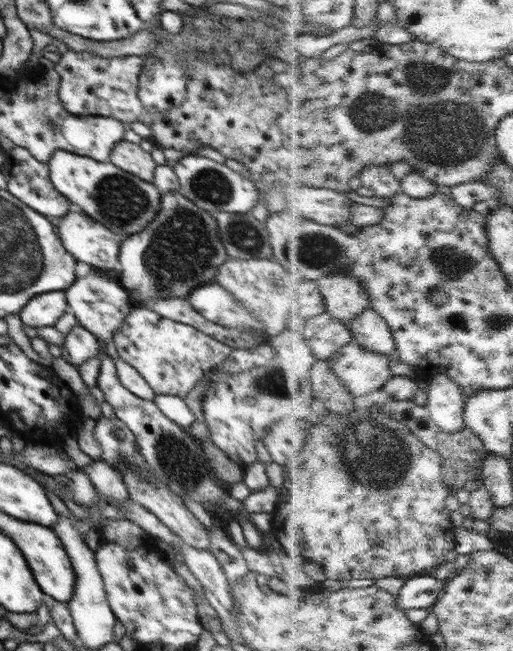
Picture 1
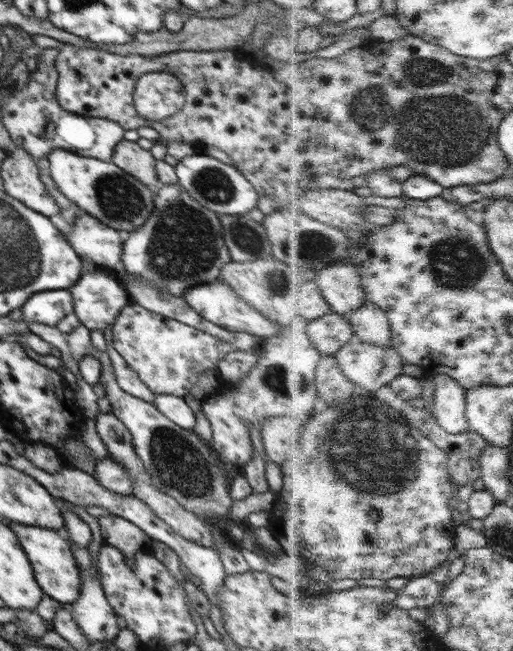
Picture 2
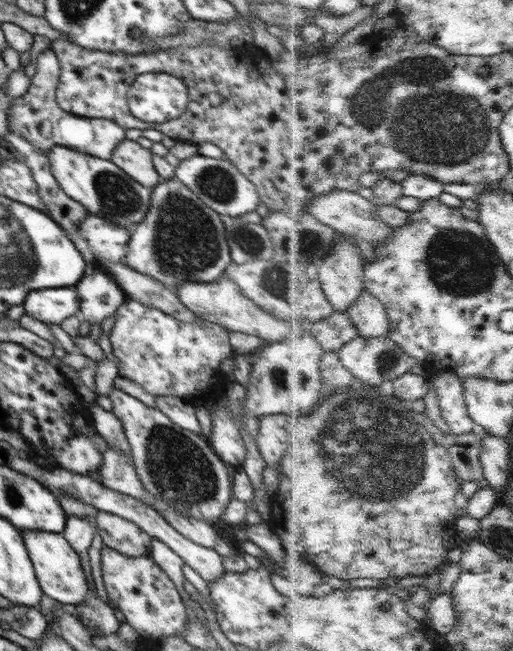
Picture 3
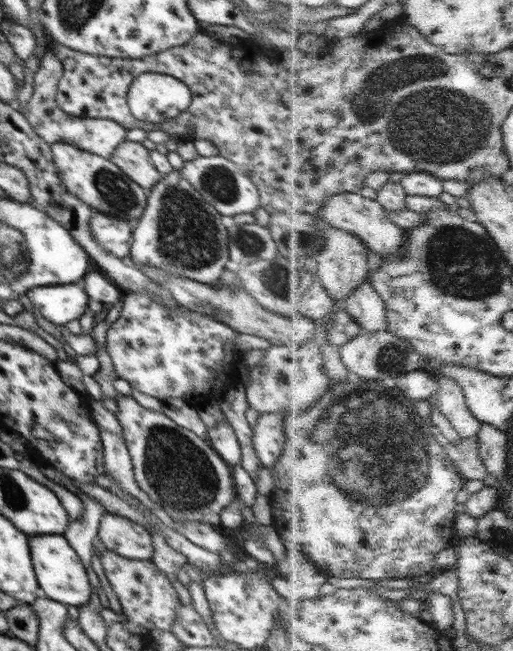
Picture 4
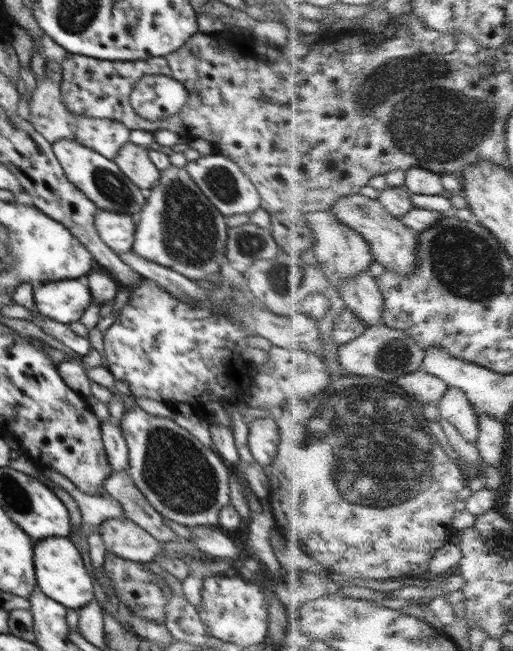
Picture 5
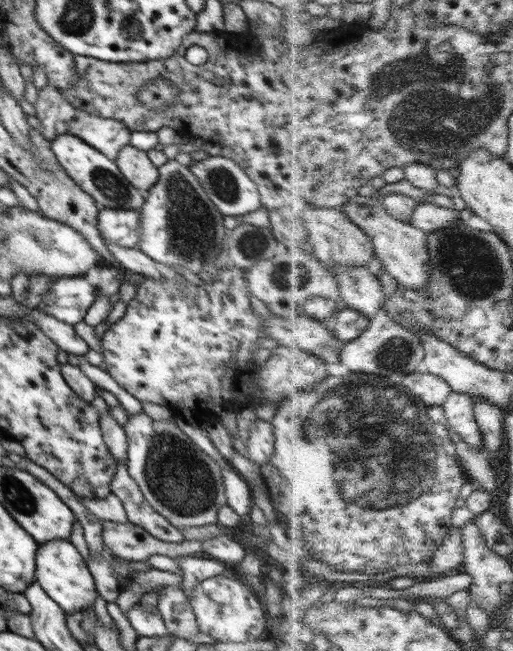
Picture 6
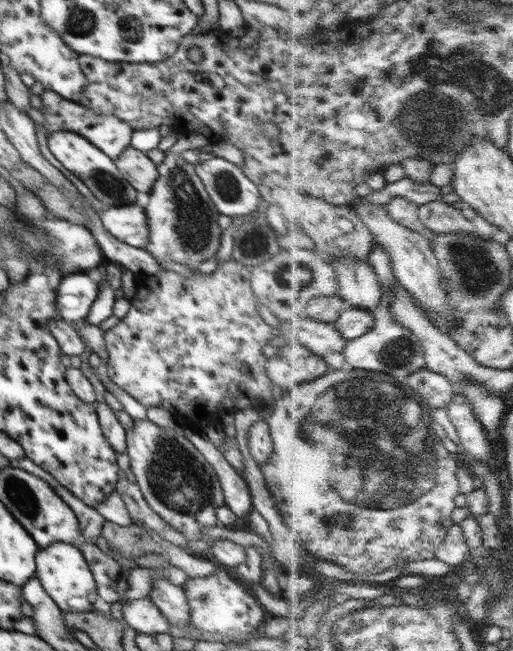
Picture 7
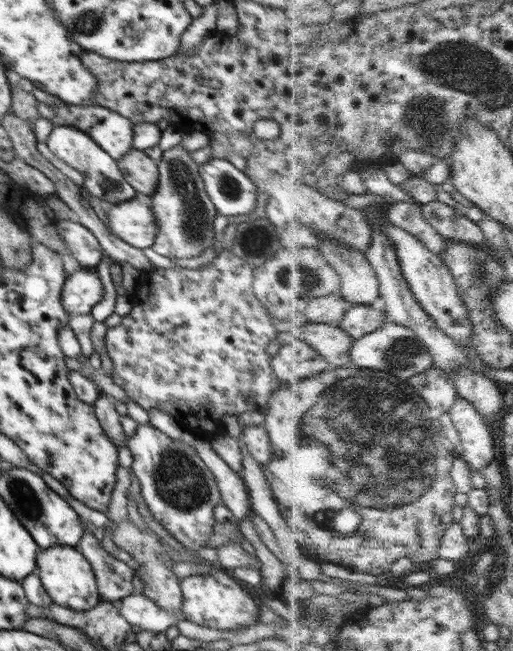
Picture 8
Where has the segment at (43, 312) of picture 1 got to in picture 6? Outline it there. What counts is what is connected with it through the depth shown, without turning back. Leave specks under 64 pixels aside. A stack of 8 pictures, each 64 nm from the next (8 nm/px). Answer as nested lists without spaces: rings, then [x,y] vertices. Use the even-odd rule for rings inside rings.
[[[85,276],[60,277],[44,296],[44,309],[46,314],[73,326],[83,321],[97,295],[98,289]]]

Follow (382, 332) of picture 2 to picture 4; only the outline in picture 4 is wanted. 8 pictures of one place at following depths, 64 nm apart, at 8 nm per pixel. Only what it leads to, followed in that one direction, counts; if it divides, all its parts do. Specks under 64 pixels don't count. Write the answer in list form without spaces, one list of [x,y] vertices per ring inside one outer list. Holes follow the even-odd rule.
[[[371,280],[364,281],[364,286],[356,289],[356,294],[348,299],[346,307],[360,321],[362,328],[370,332],[388,330],[387,301]]]

